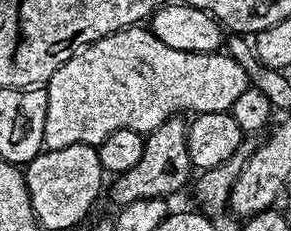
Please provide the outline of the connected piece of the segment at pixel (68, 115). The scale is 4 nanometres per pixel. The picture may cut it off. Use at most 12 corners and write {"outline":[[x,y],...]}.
{"outline":[[146,27],[85,45],[46,82],[44,145],[97,147],[229,113],[229,53]]}

